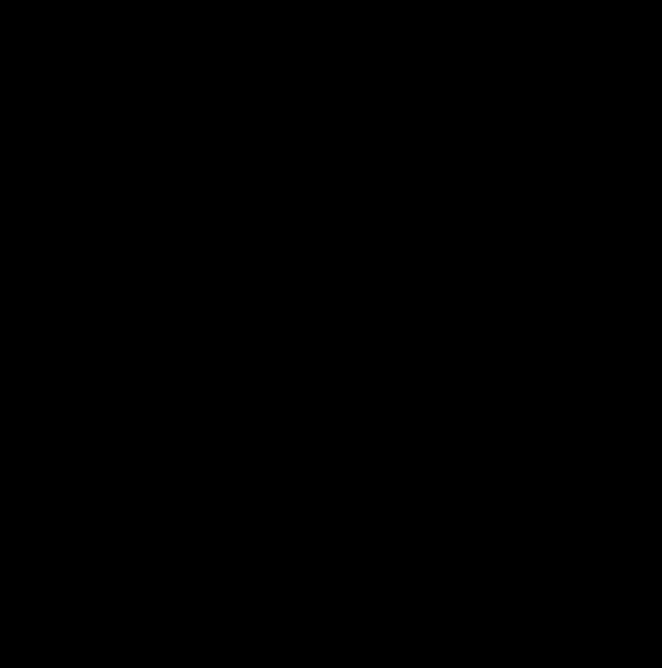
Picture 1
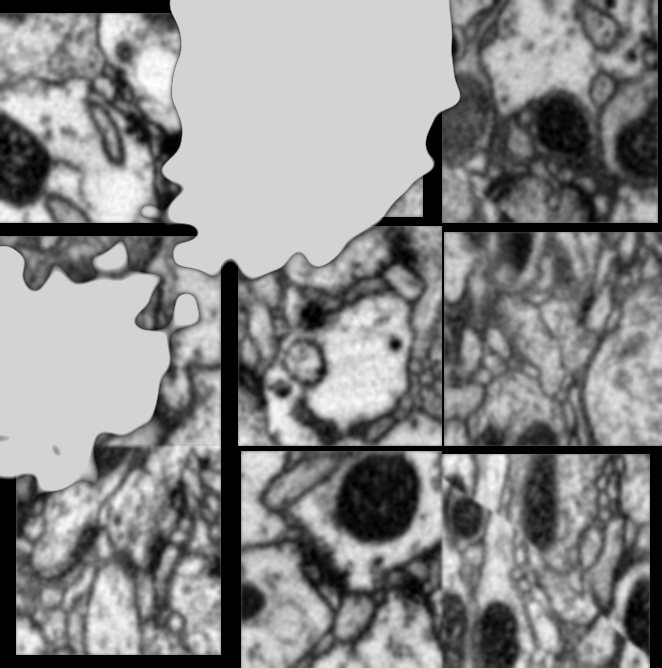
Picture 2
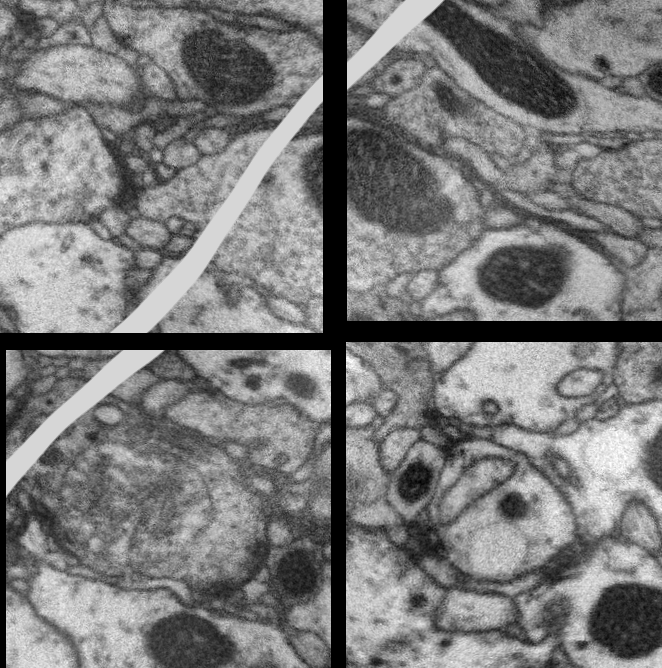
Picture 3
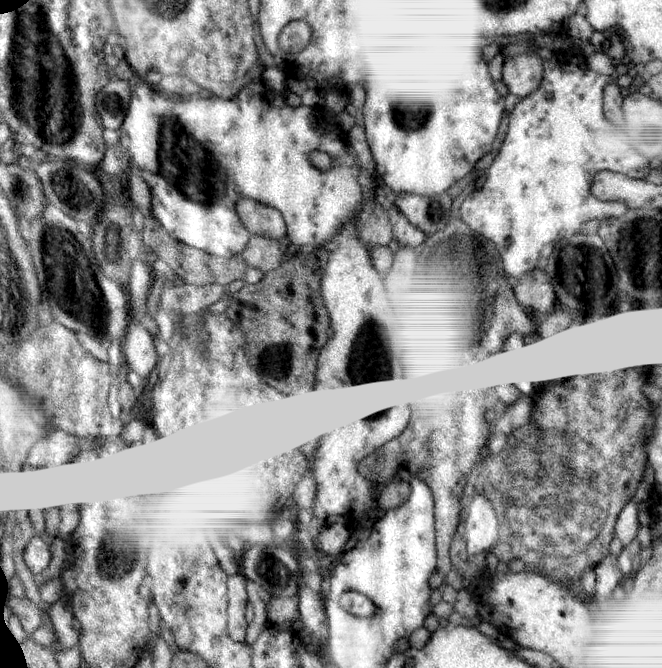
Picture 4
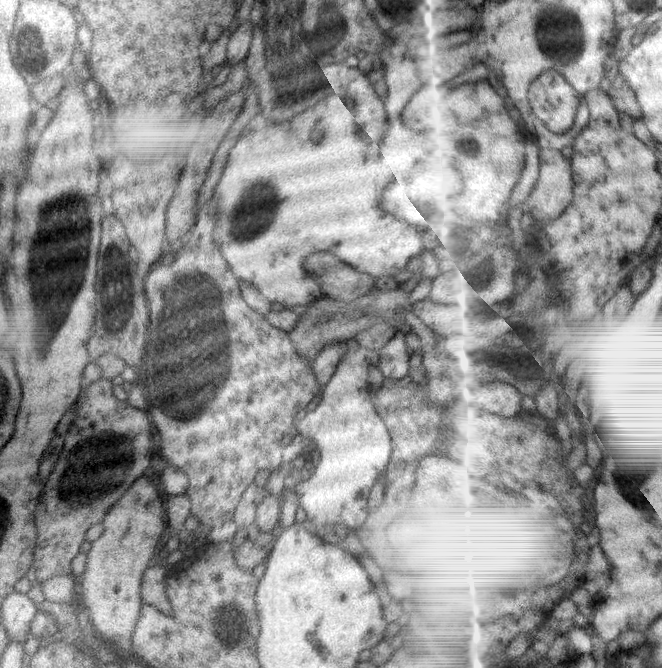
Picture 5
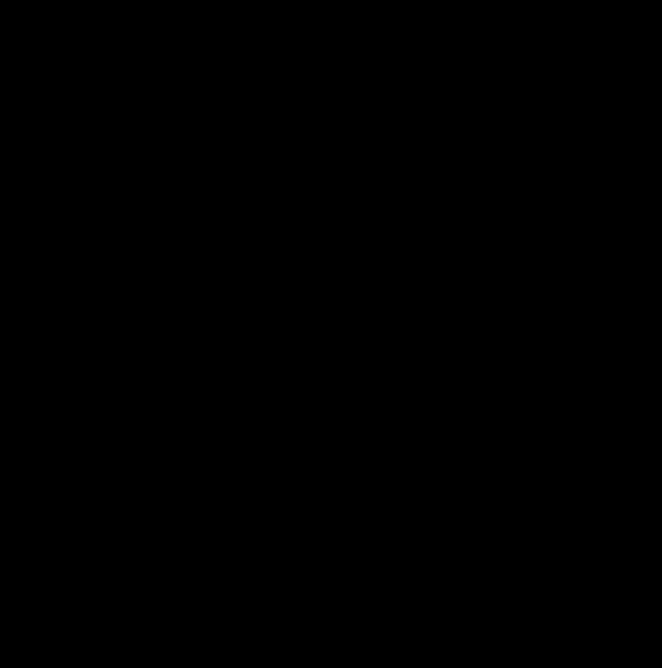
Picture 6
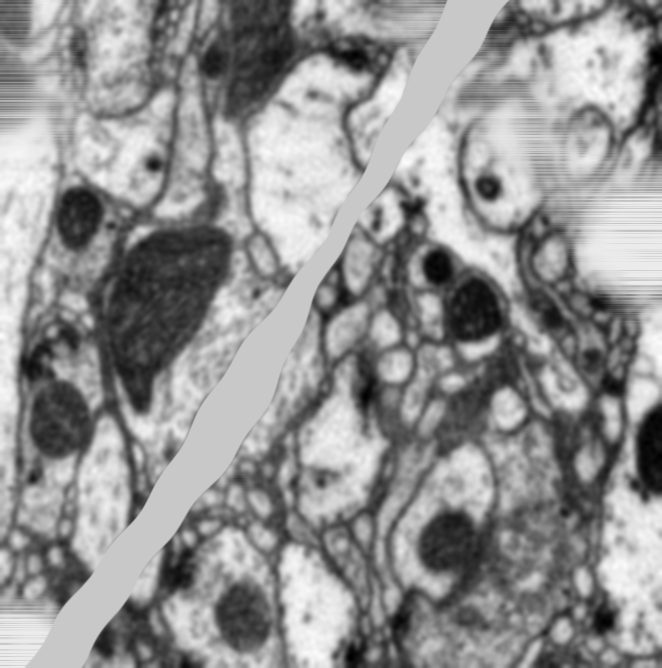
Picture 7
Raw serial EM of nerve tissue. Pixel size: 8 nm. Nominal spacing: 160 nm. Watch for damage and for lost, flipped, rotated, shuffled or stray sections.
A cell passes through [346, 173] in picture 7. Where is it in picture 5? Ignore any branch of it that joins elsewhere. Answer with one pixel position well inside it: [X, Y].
[282, 202]

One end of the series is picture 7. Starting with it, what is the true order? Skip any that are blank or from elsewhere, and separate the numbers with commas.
7, 5, 3, 2, 4

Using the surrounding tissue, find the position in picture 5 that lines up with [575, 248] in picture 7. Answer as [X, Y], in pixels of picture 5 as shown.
[571, 191]

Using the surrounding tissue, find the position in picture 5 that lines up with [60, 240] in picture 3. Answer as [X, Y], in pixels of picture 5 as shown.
[270, 624]

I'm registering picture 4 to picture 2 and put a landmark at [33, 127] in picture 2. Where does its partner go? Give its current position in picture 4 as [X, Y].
[216, 144]

